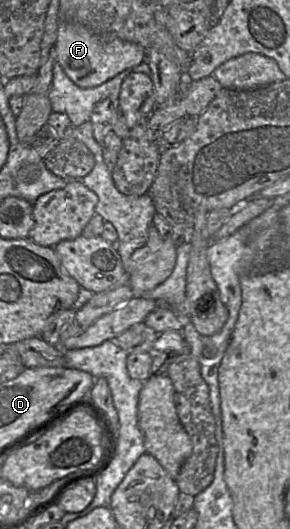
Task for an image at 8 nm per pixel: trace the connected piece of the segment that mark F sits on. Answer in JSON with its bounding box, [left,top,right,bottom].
[55,23,146,88]

